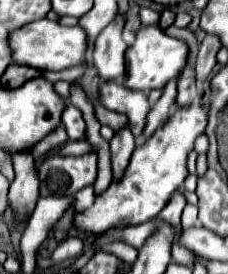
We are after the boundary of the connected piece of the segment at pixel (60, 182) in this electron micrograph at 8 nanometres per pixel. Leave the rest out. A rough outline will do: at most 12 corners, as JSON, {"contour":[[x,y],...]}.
{"contour":[[96,153],[52,155],[38,167],[40,195],[64,197],[94,185]]}

